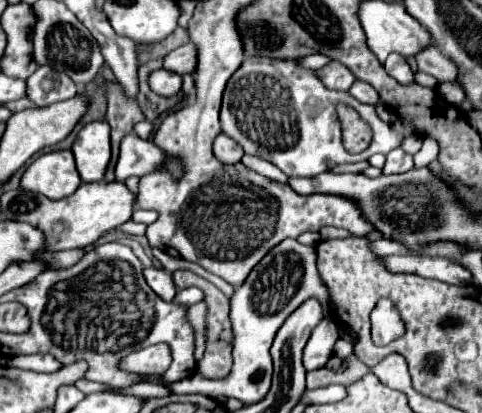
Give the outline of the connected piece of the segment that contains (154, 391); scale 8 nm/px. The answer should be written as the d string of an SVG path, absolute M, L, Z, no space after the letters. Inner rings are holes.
M140 383L125 389L112 389L109 390L119 394L134 395L139 397L165 397L171 395L171 391L163 386Z

